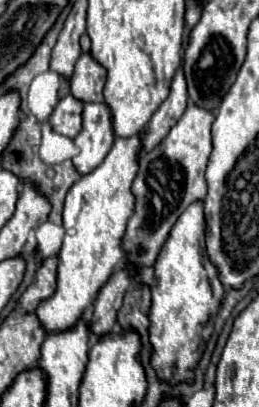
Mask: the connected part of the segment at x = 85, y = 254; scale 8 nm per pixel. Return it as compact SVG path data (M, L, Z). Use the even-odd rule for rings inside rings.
M139 134L117 138L105 160L93 172L81 176L67 192L63 210L65 238L59 250L57 290L37 308L37 316L49 332L71 328L91 306L99 288L109 280L113 270L123 262L121 240L127 230L127 222L135 212L135 196L131 194L135 174L139 172L135 150L139 150Z

